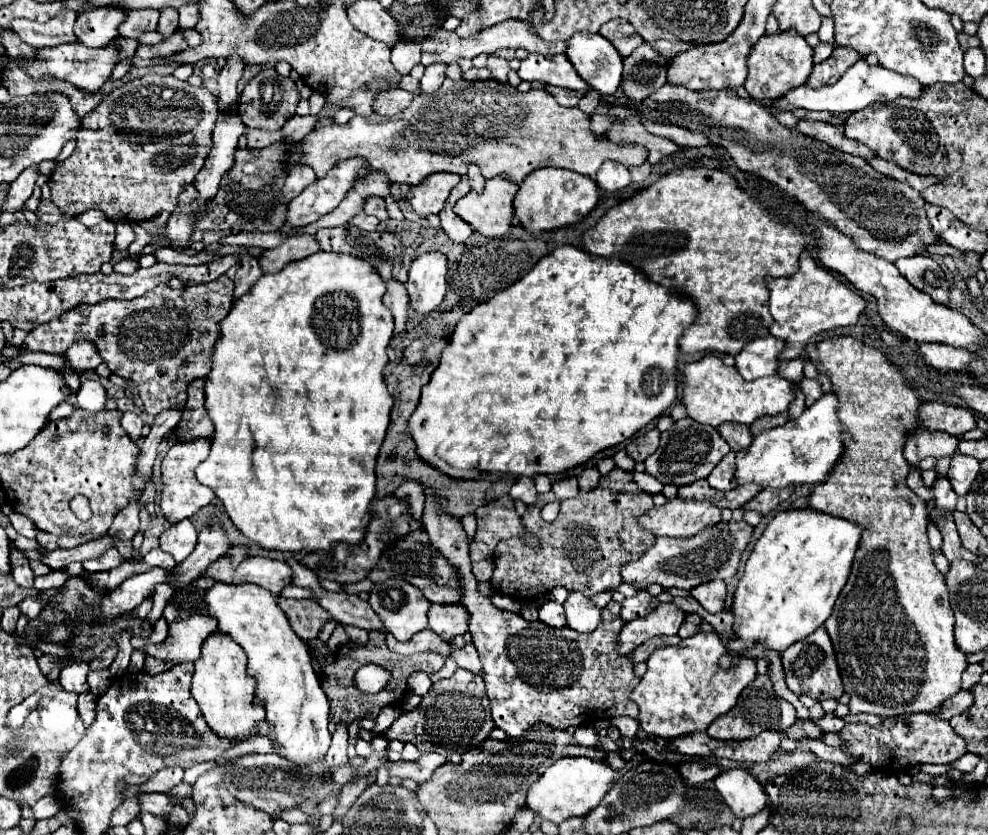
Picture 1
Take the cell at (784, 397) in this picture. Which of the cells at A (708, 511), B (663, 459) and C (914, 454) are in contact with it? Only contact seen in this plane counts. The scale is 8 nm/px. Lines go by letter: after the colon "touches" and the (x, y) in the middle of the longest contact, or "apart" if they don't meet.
A: apart
B: touches (701, 423)
C: apart

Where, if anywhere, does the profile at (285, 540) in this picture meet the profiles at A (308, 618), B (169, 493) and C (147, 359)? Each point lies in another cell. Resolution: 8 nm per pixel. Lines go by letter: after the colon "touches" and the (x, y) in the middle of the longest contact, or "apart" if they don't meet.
A: apart
B: touches (197, 478)
C: touches (216, 340)

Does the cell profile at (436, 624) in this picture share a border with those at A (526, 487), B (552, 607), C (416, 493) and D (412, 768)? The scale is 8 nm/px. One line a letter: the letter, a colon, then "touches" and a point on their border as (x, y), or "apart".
A: apart
B: apart
C: apart
D: apart

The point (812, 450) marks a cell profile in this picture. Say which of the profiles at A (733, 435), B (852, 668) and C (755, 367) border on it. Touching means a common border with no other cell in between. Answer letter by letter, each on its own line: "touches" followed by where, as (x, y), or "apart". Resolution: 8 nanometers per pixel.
A: touches (750, 446)
B: touches (842, 439)
C: apart

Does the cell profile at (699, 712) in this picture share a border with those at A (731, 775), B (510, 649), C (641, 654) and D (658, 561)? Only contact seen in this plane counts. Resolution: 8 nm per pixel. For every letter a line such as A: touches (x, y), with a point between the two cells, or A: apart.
A: apart
B: touches (633, 700)
C: touches (661, 647)
D: apart

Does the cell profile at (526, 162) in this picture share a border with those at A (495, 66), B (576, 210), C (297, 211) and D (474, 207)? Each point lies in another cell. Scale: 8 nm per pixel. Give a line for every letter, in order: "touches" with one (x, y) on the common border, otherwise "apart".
A: touches (498, 80)
B: touches (559, 168)
C: touches (344, 160)
D: touches (505, 178)

